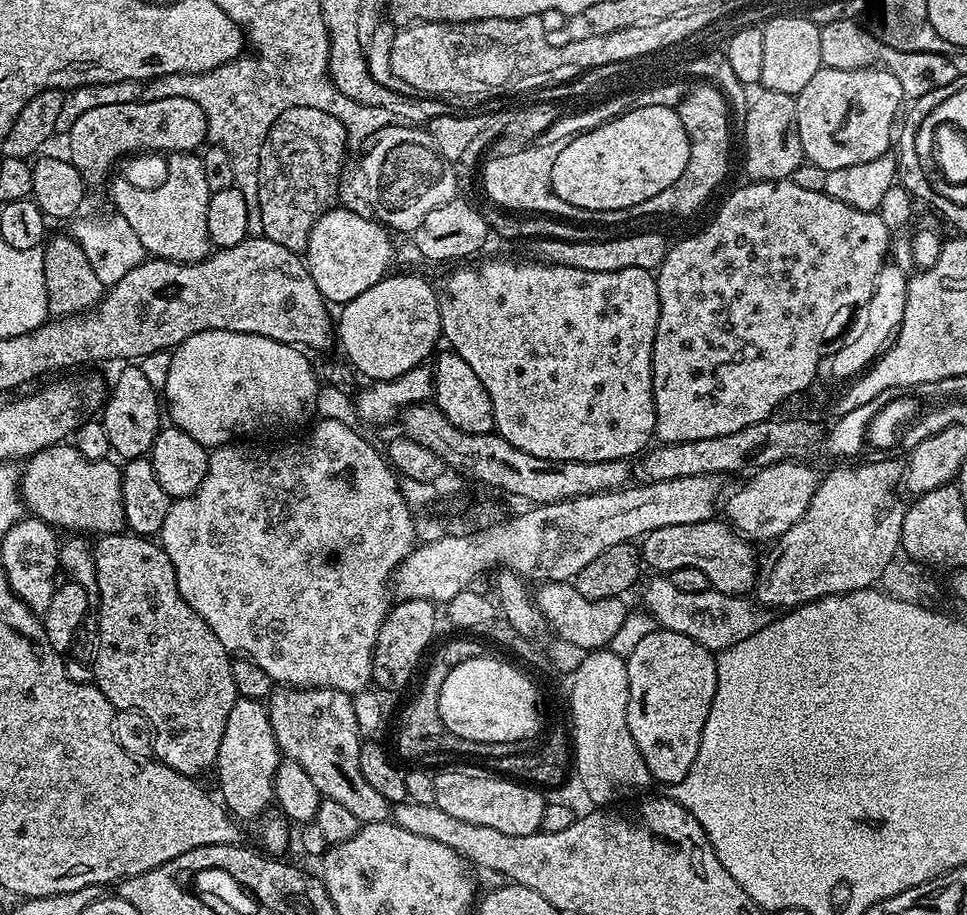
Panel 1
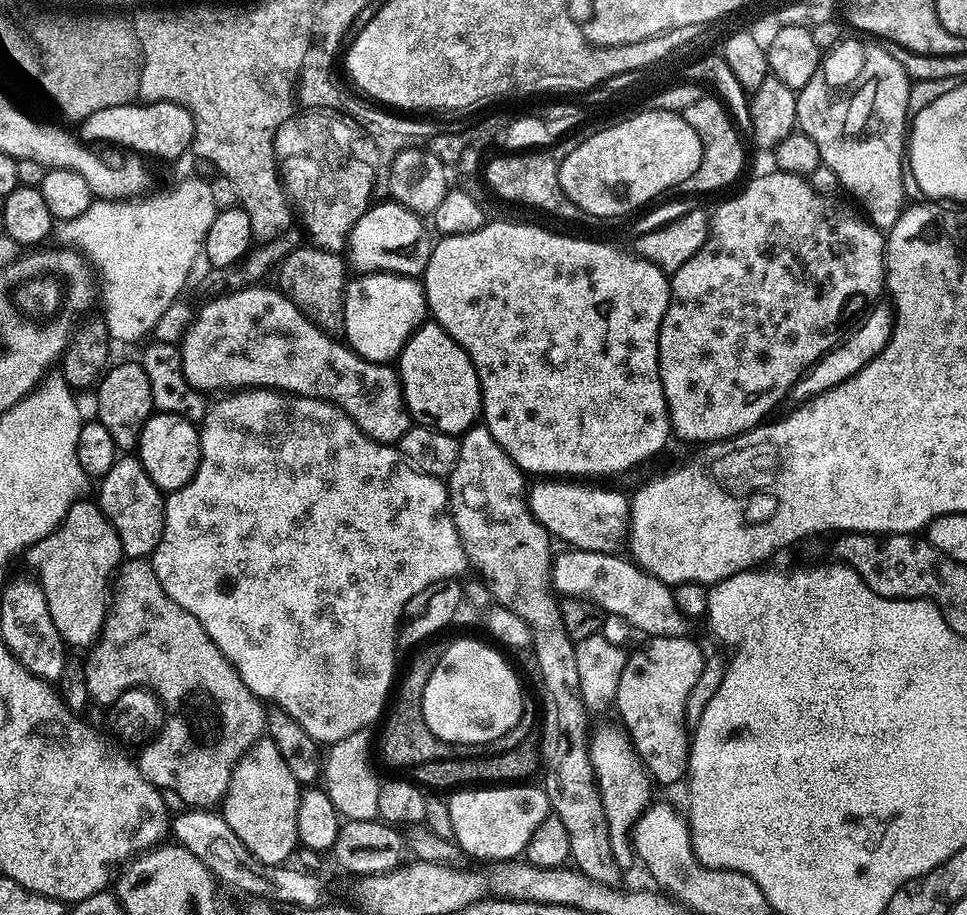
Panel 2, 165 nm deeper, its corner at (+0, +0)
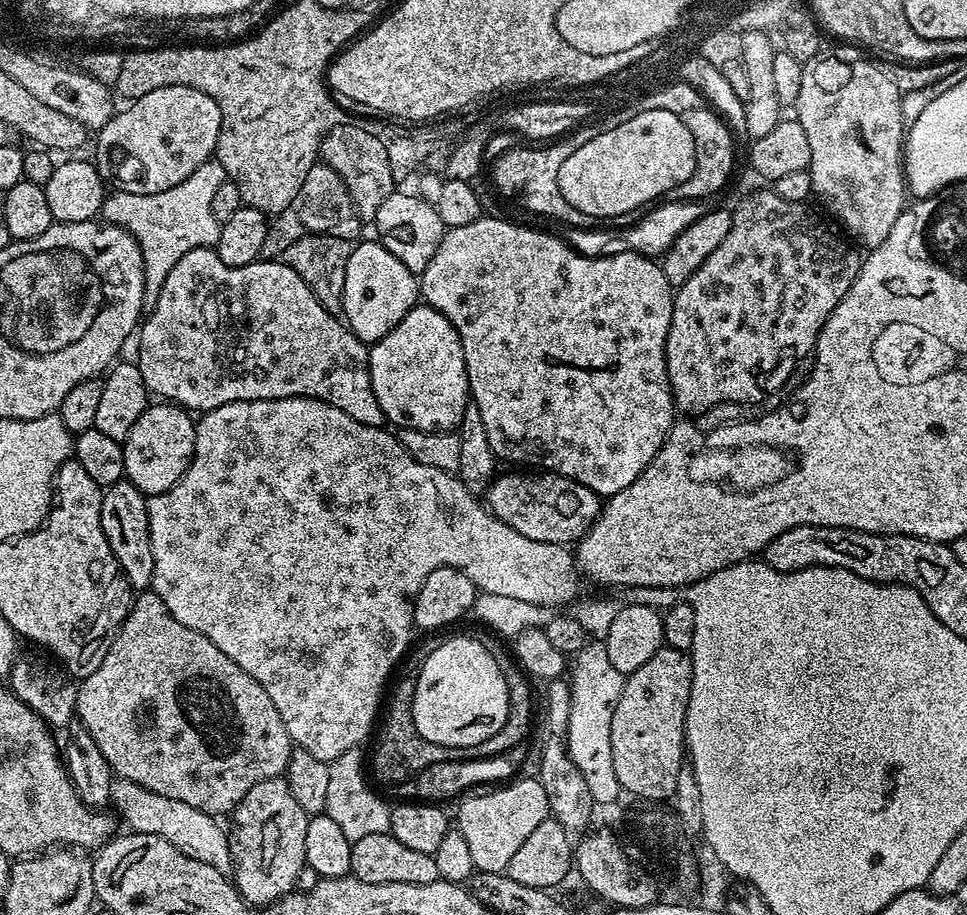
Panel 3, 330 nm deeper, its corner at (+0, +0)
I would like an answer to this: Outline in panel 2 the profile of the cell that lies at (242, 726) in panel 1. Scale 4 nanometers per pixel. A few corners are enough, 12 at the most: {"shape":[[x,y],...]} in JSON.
{"shape":[[266,736],[220,812],[256,860],[295,853],[301,789]]}

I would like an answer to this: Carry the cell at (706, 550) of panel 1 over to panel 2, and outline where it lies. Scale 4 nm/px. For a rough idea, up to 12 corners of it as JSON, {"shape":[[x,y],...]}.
{"shape":[[588,482],[527,489],[557,541],[616,554],[630,540],[630,500]]}

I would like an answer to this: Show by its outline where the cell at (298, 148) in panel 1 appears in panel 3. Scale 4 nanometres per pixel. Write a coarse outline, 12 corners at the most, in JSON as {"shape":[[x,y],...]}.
{"shape":[[353,122],[319,159],[342,178],[361,221],[394,191],[386,146]]}

